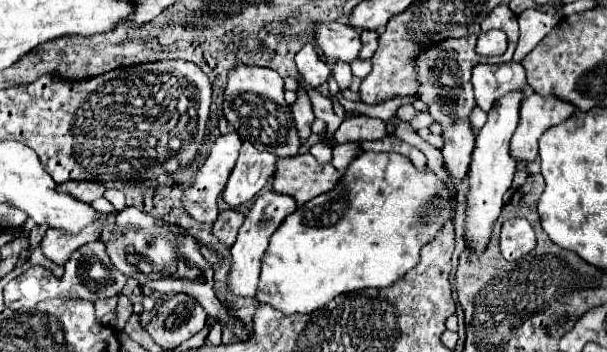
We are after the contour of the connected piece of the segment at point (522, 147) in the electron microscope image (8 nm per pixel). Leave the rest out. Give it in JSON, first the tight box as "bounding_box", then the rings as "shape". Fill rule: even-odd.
{"bounding_box":[509,93,575,161],"shape":[[[533,93],[529,99],[523,99],[521,101],[521,109],[519,109],[519,125],[517,125],[517,129],[515,129],[513,137],[511,137],[511,151],[509,151],[511,157],[515,161],[537,161],[537,157],[539,157],[537,155],[537,141],[539,141],[539,137],[549,127],[559,125],[565,119],[569,119],[573,115],[573,111],[575,111],[575,107],[571,103],[565,103],[565,101],[561,101],[561,99],[553,97],[553,95],[543,97],[543,95]]]}

